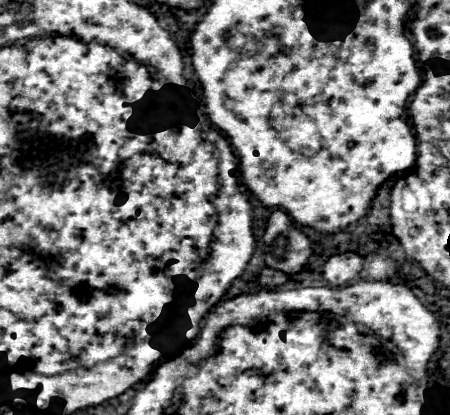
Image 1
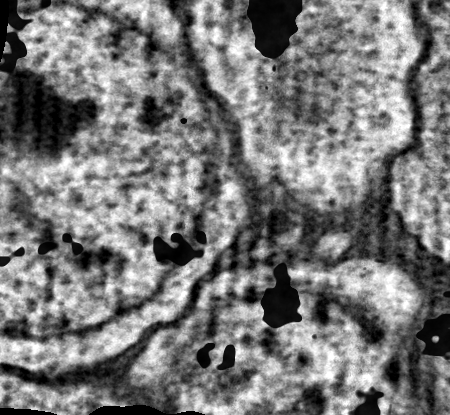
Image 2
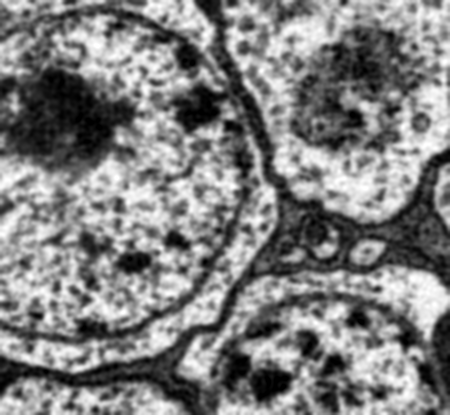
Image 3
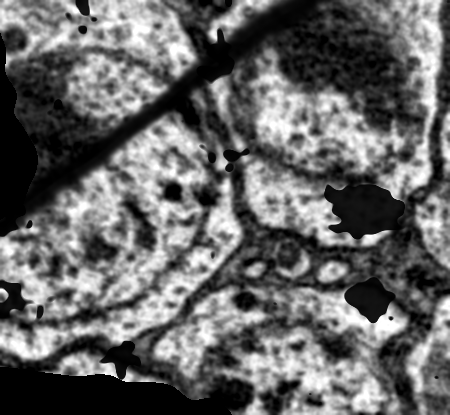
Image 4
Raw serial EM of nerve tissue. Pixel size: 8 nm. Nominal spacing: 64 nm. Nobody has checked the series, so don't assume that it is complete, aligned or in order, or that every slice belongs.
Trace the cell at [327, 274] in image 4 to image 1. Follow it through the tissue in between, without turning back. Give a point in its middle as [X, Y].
[339, 269]

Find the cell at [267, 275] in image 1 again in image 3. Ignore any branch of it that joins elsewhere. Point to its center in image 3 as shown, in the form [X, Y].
[296, 255]

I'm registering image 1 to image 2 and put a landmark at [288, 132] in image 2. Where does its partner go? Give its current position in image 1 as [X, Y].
[289, 161]

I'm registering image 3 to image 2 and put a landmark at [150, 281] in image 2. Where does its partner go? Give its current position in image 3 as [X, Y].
[189, 284]

